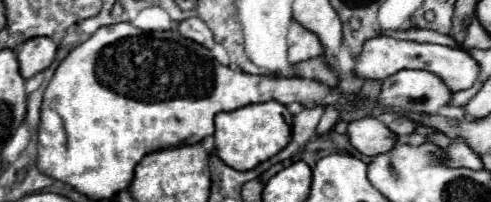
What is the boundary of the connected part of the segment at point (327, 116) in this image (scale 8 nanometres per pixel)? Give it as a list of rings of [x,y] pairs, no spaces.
[[[326,108],[322,120],[320,120],[318,128],[316,128],[316,134],[318,134],[318,136],[324,136],[332,126],[334,126],[334,108]]]

